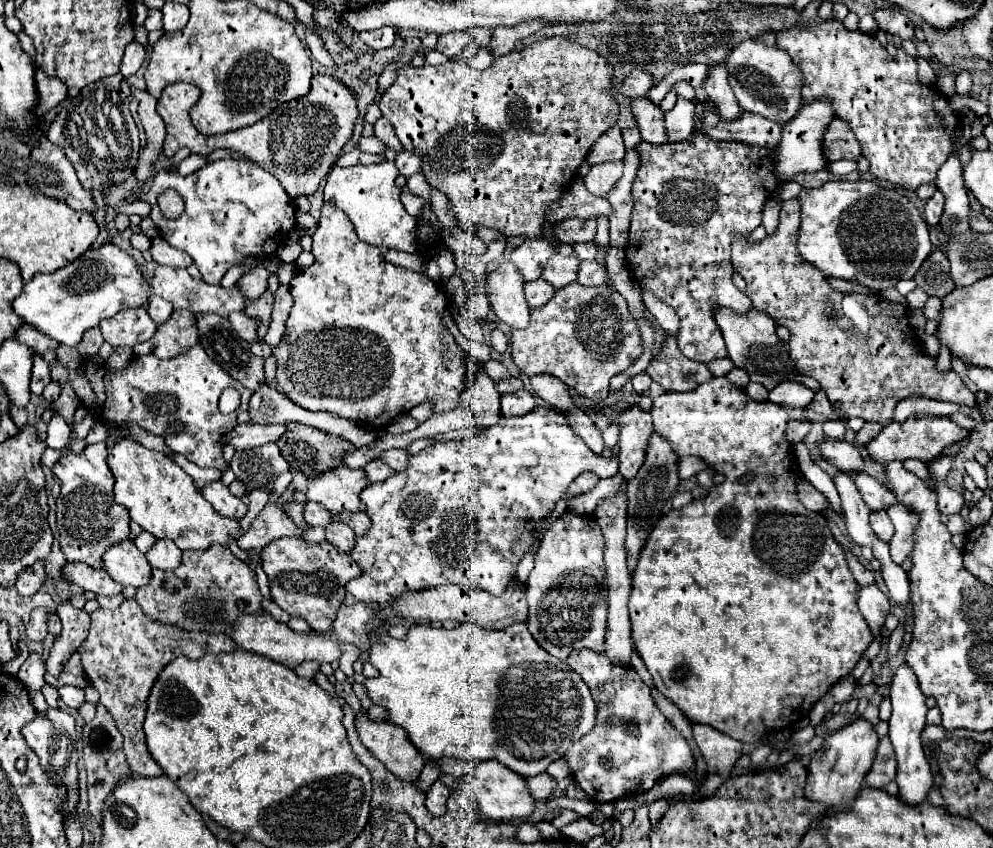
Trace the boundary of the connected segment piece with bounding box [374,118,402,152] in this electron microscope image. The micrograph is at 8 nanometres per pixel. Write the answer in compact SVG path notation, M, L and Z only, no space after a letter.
M380 118L380 120L374 124L374 136L380 138L384 144L388 144L392 150L396 150L396 152L402 150L400 142L396 140L396 134L394 134L390 122L386 122L386 118Z

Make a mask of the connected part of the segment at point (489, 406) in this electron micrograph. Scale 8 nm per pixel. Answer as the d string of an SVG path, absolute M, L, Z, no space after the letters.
M466 354L466 358L474 366L474 374L470 384L462 394L462 404L472 410L472 426L494 426L500 420L500 394L496 390L494 380L486 374L484 364L478 358Z

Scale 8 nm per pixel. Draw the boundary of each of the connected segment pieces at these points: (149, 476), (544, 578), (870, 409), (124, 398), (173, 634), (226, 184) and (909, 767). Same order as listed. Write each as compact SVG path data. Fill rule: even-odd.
M122 438L120 442L114 444L114 448L108 450L108 462L110 462L112 474L116 478L114 500L118 504L126 506L128 512L130 512L130 518L136 524L140 524L144 530L154 534L156 538L170 538L182 550L208 550L214 544L220 544L220 546L228 548L230 538L236 540L236 538L242 536L240 520L226 518L226 516L214 512L214 506L210 506L204 500L200 490L194 486L194 480L178 464L174 464L166 454L148 450L148 448L144 448L140 442L132 440L132 438Z
M564 512L540 542L536 564L526 580L528 630L552 656L566 660L574 648L602 652L606 644L606 568L604 536L592 516Z
M798 198L784 200L780 204L780 224L774 234L768 234L760 244L740 252L740 244L732 246L734 270L746 280L746 296L752 300L756 310L766 312L776 324L790 330L790 354L798 364L798 370L820 382L828 400L844 410L848 416L860 416L866 422L892 422L894 406L908 396L926 396L932 400L944 400L954 404L974 406L976 398L960 376L950 372L938 372L936 362L920 352L916 334L910 328L908 312L900 304L892 304L880 294L842 294L828 284L828 278L802 260L798 254L798 224L800 224L800 202Z
M200 344L184 350L180 356L176 358L170 358L170 360L160 360L156 358L154 354L146 354L146 356L136 356L132 358L132 362L122 368L122 370L110 370L106 368L104 364L98 366L96 362L92 360L86 360L86 364L82 362L78 368L74 370L68 370L60 360L56 360L54 364L50 364L50 376L52 376L52 382L58 382L60 386L66 386L70 382L70 386L74 388L78 400L88 408L92 410L94 414L102 414L106 410L106 422L112 424L112 426L122 426L124 422L130 422L130 424L138 424L140 428L148 430L150 434L154 436L164 436L168 424L172 420L182 420L186 424L186 432L182 432L182 438L166 438L166 446L172 450L172 452L178 452L178 454L184 454L190 462L198 464L198 466L206 466L206 468L220 468L220 470L226 470L226 464L222 460L222 436L226 432L230 432L234 426L236 426L236 416L238 412L244 412L248 410L248 400L250 400L250 394L252 390L244 388L242 384L238 386L238 382L234 382L234 378L230 378L228 372L224 372L204 350ZM226 386L234 386L238 392L240 392L240 406L238 410L234 410L232 414L222 414L218 410L218 398L222 394L222 390Z
M134 598L124 600L122 606L114 610L98 608L90 616L90 634L78 650L86 678L100 692L100 704L106 706L106 710L116 720L118 730L124 734L124 754L128 758L130 770L138 776L160 776L162 768L152 760L142 732L146 698L150 686L154 684L154 678L158 678L158 670L162 670L162 666L180 654L186 654L190 660L198 660L204 654L234 652L234 640L226 638L224 634L186 634L182 630L174 630L172 626L146 622L146 616L142 610L138 610Z
M234 158L210 162L188 176L160 170L148 188L132 190L128 200L150 204L150 218L158 226L160 236L170 246L186 252L208 284L220 284L226 270L240 264L246 256L272 256L278 250L278 238L286 240L296 224L296 204L282 184L264 168ZM168 188L174 188L186 204L186 210L176 220L164 218L156 202Z
M906 662L900 664L896 668L896 672L894 672L894 676L892 676L890 700L892 700L892 716L888 720L888 724L890 724L888 736L892 740L892 746L896 750L896 760L898 760L898 776L896 776L896 782L898 782L898 788L900 788L898 796L904 802L918 804L918 802L926 800L928 790L932 786L930 762L924 756L922 742L920 742L920 734L922 734L922 730L926 726L928 706L926 706L926 696L922 694L920 686L918 686L918 678L916 678L914 670Z

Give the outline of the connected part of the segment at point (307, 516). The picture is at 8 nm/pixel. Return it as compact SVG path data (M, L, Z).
M306 502L304 504L304 520L310 526L326 526L326 522L332 520L332 514L328 510L322 510L322 506L318 506L314 502Z

